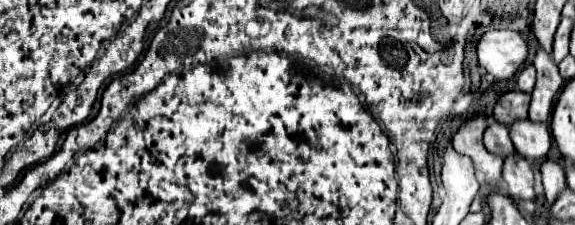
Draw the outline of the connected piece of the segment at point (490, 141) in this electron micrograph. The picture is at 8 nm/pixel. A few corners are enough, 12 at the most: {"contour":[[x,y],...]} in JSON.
{"contour":[[494,119],[484,131],[484,145],[498,157],[516,151],[508,127]]}

